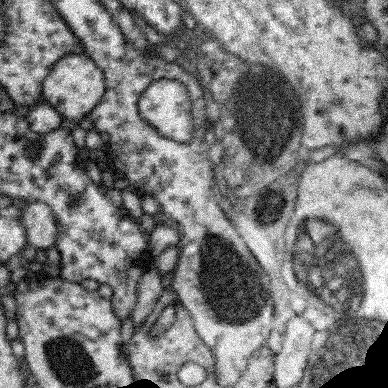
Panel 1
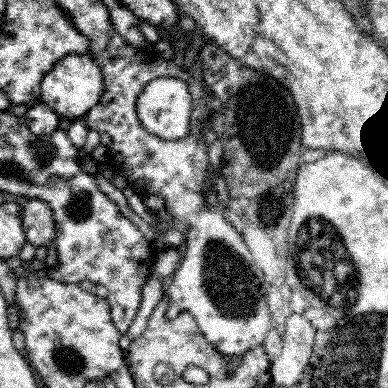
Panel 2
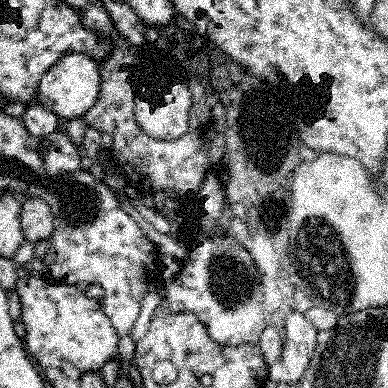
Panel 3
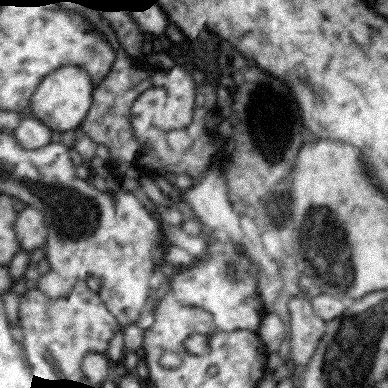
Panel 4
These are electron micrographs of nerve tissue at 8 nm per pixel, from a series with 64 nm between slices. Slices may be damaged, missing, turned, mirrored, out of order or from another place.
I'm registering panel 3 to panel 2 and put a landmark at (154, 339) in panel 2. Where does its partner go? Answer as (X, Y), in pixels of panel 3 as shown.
(154, 339)

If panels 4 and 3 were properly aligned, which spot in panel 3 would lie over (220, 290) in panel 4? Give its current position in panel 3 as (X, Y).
(216, 302)

